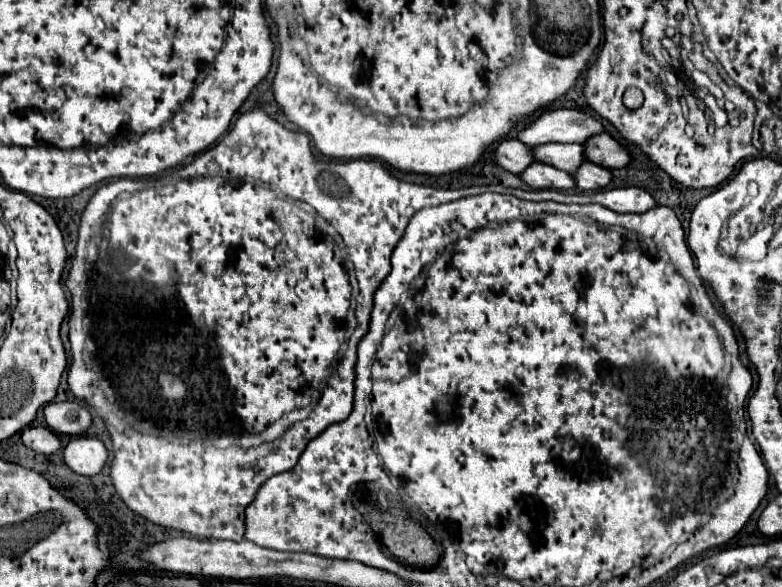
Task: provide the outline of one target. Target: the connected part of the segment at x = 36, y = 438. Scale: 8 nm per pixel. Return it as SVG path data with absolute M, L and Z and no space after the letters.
M36 426L36 428L24 428L22 430L22 442L26 448L38 452L38 454L54 454L56 450L60 450L60 440L58 436L44 426Z

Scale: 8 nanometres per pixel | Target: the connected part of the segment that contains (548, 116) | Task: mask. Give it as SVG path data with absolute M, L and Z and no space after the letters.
M544 110L524 130L518 132L518 140L528 146L540 146L546 142L578 142L582 144L588 136L602 132L592 116L580 110Z

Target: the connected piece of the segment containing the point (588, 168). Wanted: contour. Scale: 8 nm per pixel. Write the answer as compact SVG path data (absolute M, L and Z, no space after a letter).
M584 162L572 174L572 178L574 178L578 190L602 190L612 180L612 174L610 174L610 170L598 166L598 164Z

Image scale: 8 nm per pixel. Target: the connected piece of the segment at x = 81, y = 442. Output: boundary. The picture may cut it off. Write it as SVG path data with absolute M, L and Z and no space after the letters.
M78 436L72 438L64 452L64 462L82 476L96 476L108 458L108 452L104 444L98 438L88 438L88 436Z

